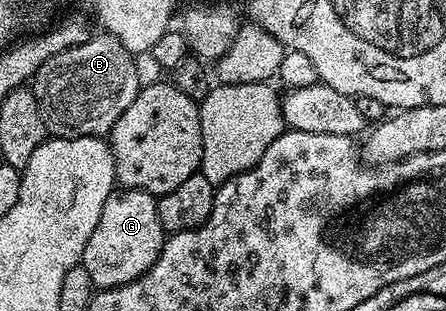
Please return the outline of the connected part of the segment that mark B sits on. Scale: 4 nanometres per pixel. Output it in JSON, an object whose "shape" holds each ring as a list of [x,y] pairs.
{"shape":[[[93,33],[86,44],[78,44],[50,56],[42,68],[38,68],[30,88],[38,100],[38,112],[46,124],[49,135],[58,138],[98,138],[111,135],[114,124],[140,91],[142,79],[136,71],[137,59],[112,34]]]}

